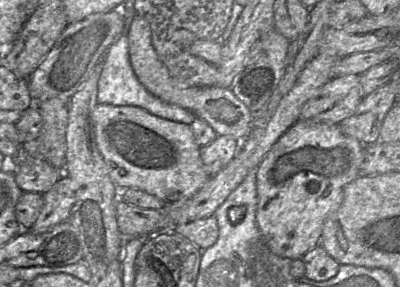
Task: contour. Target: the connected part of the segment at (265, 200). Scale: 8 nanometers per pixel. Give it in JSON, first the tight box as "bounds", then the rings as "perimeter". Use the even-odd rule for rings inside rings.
{"bounds":[256,120,364,259],"perimeter":[[[297,120],[271,147],[266,156],[257,167],[257,195],[258,205],[256,211],[257,226],[268,248],[280,257],[297,259],[302,258],[306,252],[320,243],[320,236],[324,222],[334,211],[338,209],[343,199],[344,187],[360,175],[360,167],[364,158],[364,144],[356,138],[342,132],[338,124],[314,122],[309,120]]]}

